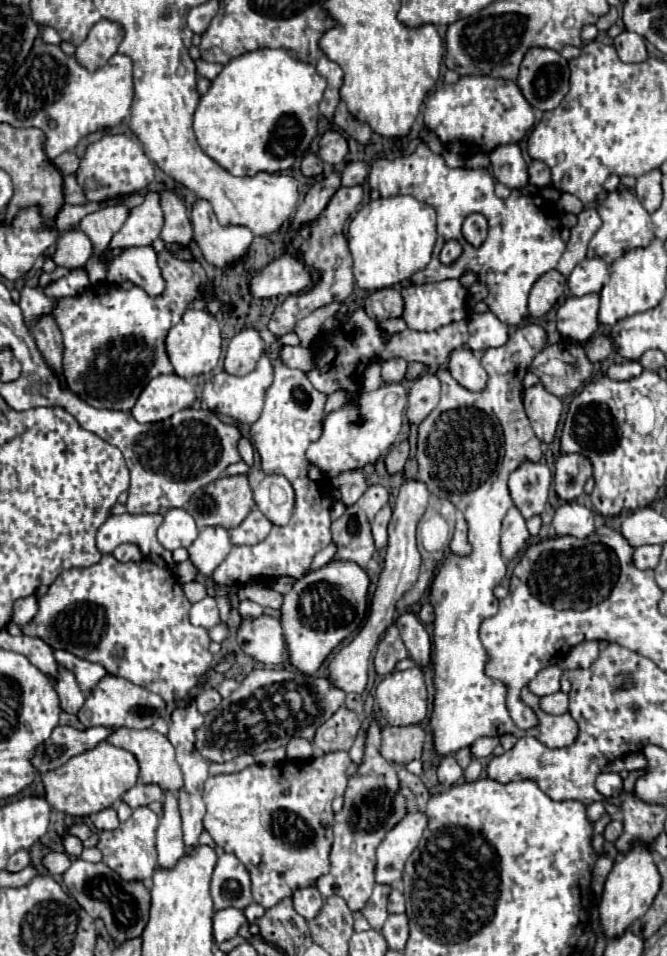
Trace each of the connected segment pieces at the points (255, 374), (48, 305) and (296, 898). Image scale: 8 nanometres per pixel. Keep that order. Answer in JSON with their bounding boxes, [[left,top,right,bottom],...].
[[203,355,273,425],[19,287,53,327],[293,887,323,919]]

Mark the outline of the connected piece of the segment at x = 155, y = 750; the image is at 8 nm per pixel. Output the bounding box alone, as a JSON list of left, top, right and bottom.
[107,727,183,791]

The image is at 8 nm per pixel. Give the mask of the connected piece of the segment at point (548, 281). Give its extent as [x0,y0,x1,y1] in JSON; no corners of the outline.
[529,269,567,317]

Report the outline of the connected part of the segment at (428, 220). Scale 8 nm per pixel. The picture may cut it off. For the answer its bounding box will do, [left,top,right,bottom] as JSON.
[347,195,437,291]

